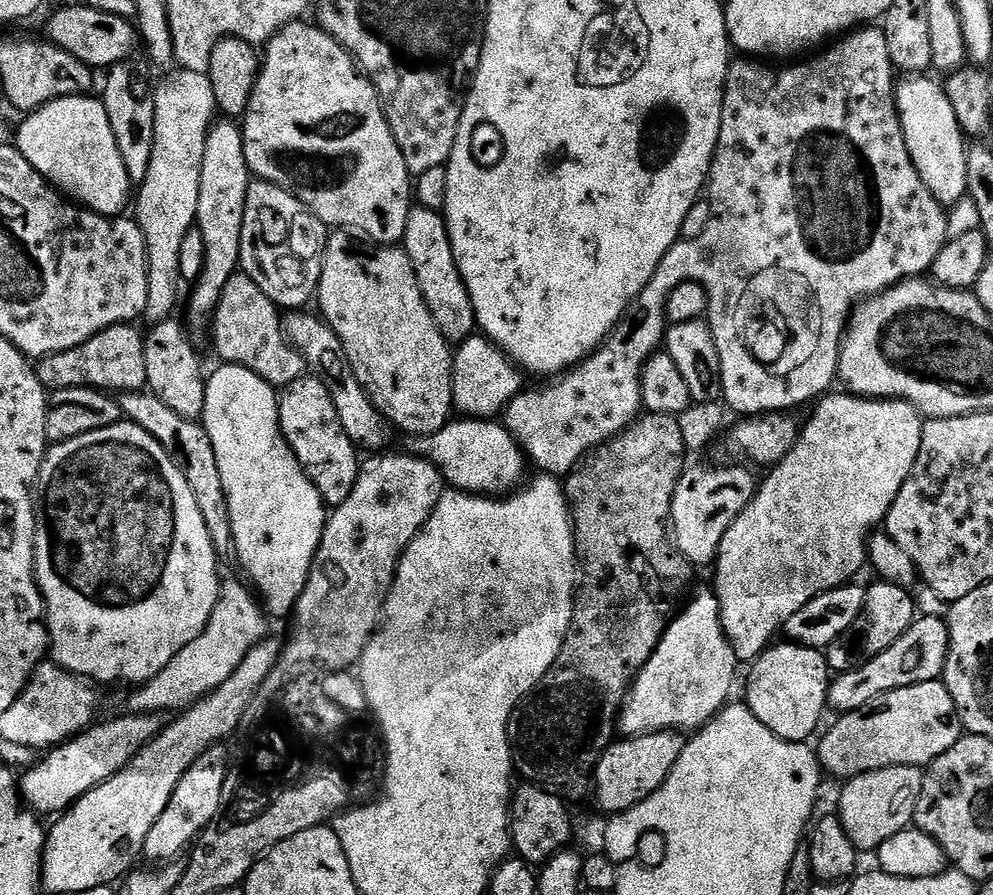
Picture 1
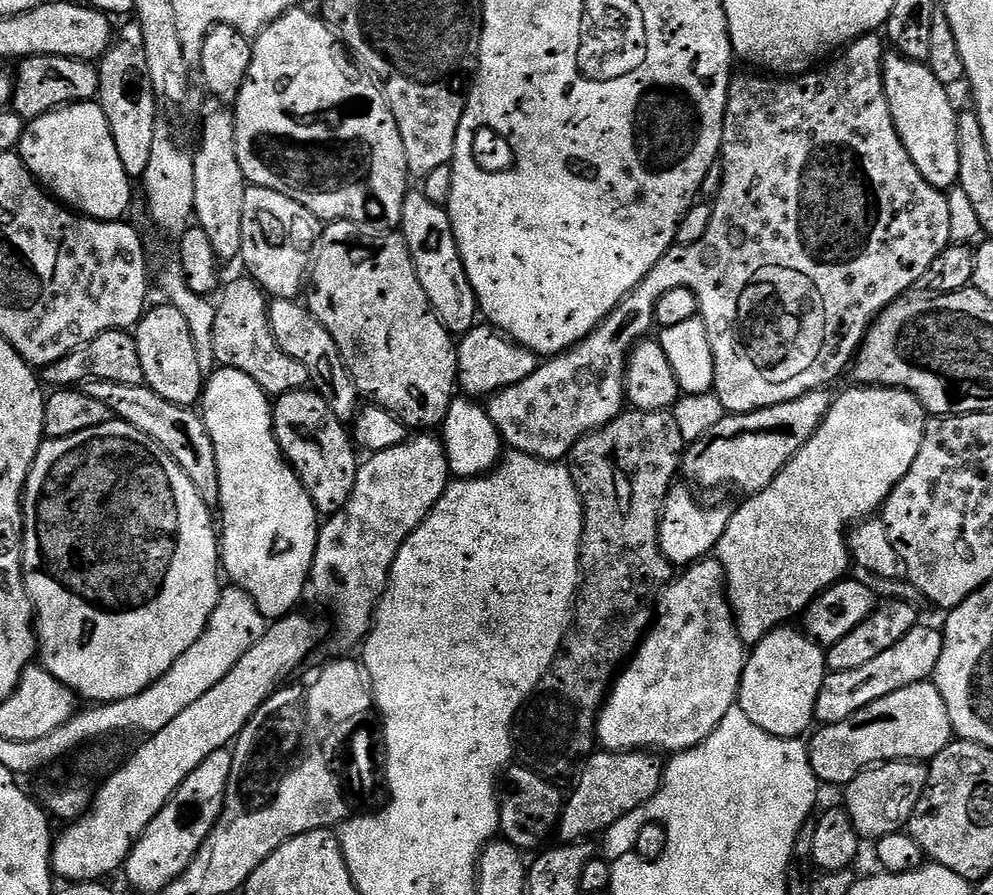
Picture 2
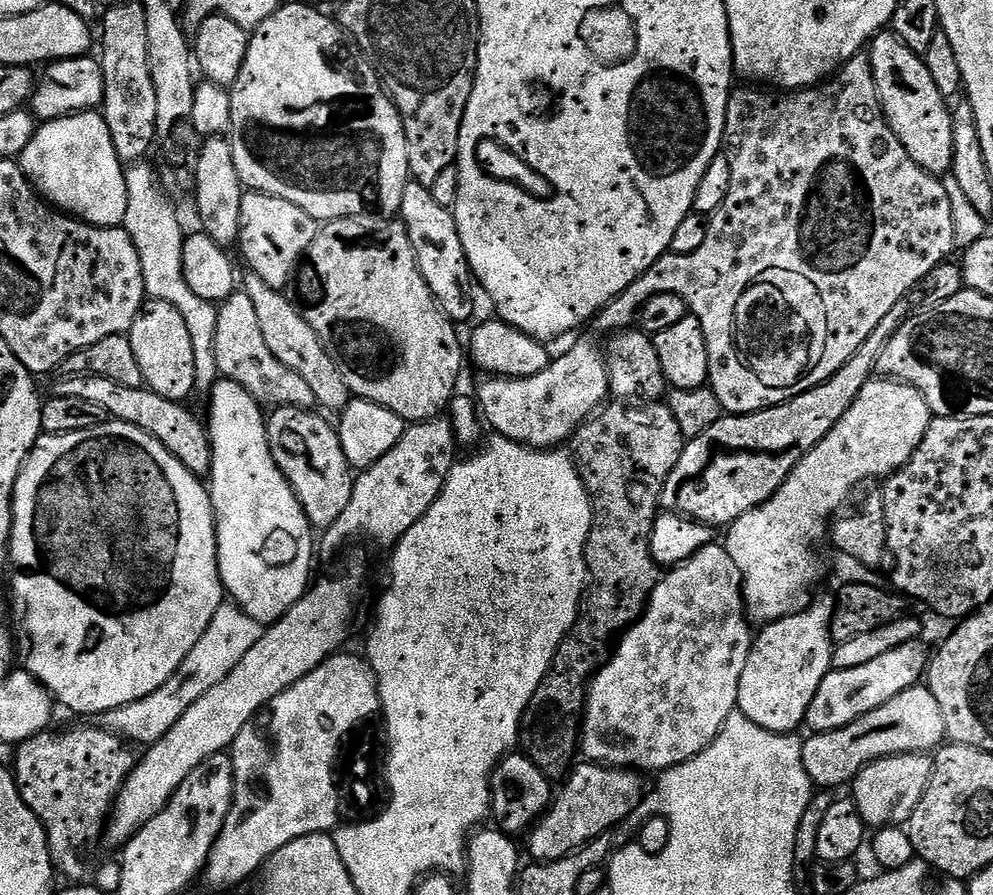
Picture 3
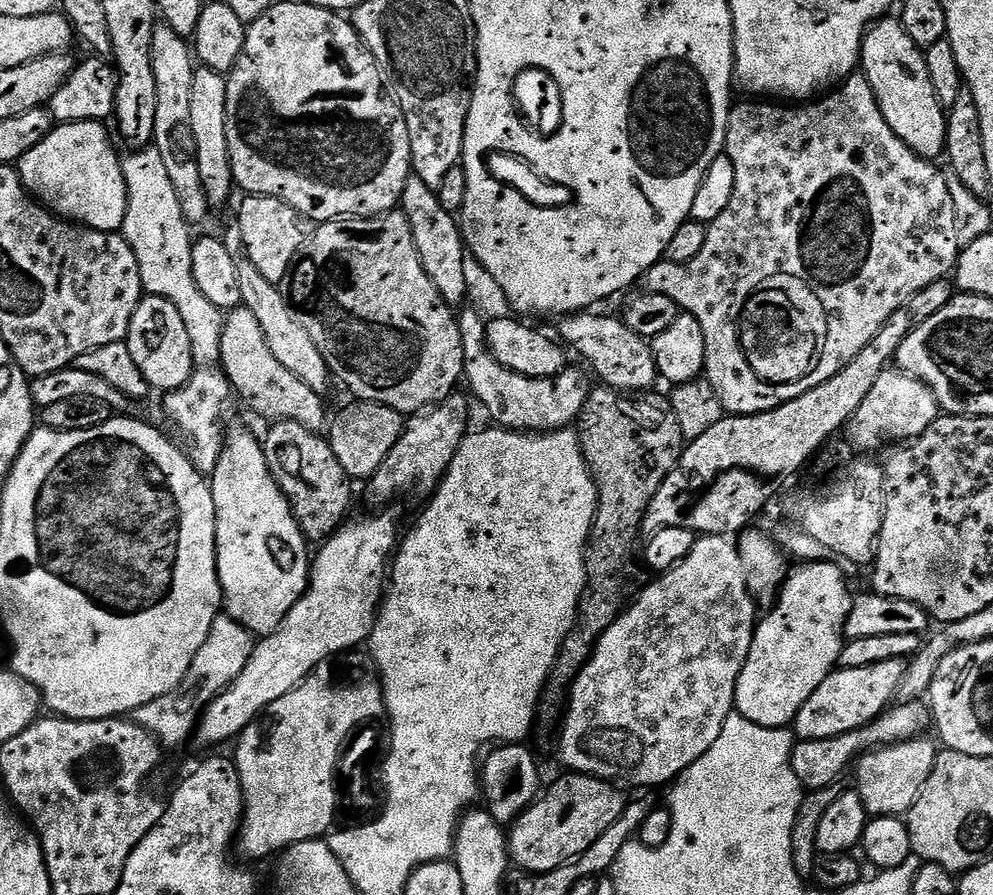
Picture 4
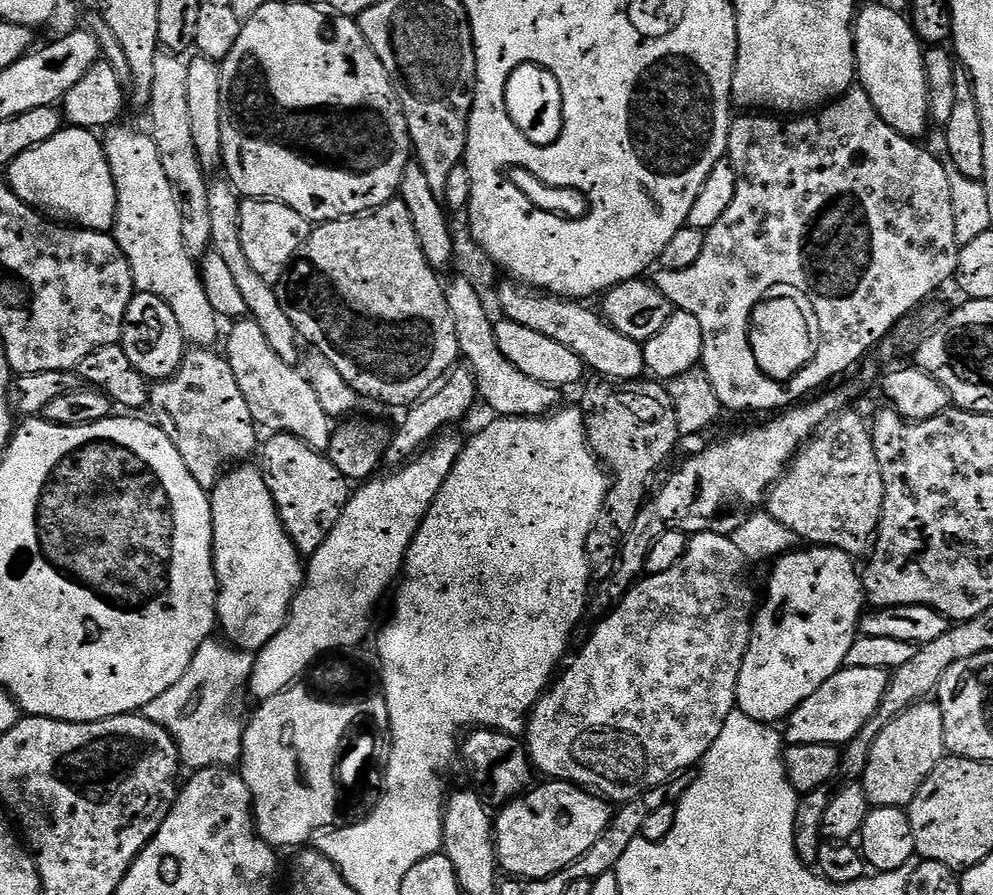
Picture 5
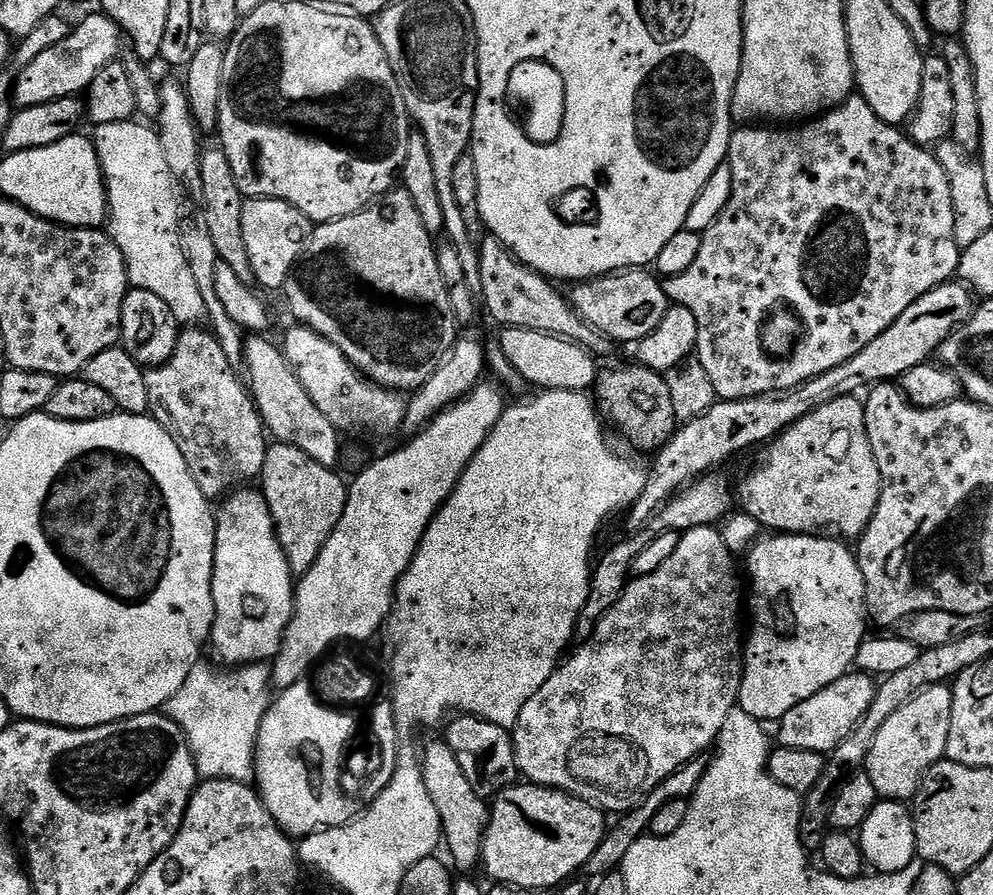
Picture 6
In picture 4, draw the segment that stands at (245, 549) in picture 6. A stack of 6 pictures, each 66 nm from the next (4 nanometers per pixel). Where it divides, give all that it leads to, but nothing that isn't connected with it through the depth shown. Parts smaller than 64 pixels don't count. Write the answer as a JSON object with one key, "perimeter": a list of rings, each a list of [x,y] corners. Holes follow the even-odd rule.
{"perimeter":[[[227,429],[224,449],[218,458],[218,466],[212,471],[210,483],[216,511],[216,573],[220,579],[223,611],[247,632],[263,638],[282,626],[282,618],[290,614],[298,598],[308,588],[309,541],[298,526],[288,500],[270,474],[263,443],[257,437],[255,440],[246,429]]]}

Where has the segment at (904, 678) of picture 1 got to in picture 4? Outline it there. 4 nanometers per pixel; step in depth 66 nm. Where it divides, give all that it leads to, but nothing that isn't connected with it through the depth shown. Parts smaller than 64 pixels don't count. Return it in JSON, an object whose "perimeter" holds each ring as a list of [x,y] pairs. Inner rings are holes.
{"perimeter":[[[891,660],[874,666],[833,670],[826,682],[806,698],[806,706],[798,710],[794,721],[795,735],[800,740],[825,740],[865,728],[897,699],[905,669],[905,661]]]}

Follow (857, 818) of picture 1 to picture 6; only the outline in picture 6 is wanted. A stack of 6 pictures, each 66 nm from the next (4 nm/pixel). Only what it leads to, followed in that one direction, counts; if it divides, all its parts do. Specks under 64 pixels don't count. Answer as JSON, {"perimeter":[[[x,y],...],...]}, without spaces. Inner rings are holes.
{"perimeter":[[[935,684],[924,688],[916,696],[911,696],[905,704],[898,706],[894,714],[886,722],[882,722],[882,730],[874,738],[874,746],[870,746],[870,754],[866,761],[866,771],[870,782],[874,782],[874,790],[880,800],[908,802],[915,797],[926,773],[940,760],[945,759],[944,751],[950,734],[950,718],[952,717],[952,690],[948,684]]]}

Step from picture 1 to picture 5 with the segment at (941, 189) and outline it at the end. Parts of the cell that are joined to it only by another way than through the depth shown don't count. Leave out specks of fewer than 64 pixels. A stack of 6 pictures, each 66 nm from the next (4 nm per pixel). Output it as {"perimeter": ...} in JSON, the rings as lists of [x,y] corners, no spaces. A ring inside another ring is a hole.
{"perimeter":[[[868,4],[856,13],[856,22],[852,37],[856,43],[856,78],[859,87],[866,90],[870,102],[878,110],[878,114],[898,134],[909,138],[920,138],[930,125],[930,109],[928,107],[928,75],[924,69],[925,45],[921,44],[912,28],[912,21],[907,15],[895,12],[888,4]]]}

